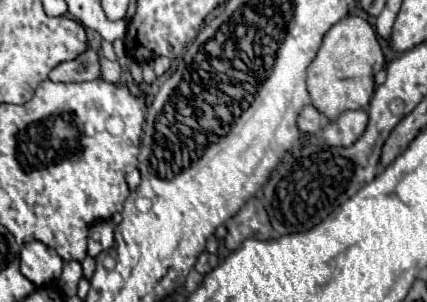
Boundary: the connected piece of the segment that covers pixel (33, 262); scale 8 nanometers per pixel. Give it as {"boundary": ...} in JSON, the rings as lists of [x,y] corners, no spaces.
{"boundary":[[[39,240],[27,242],[21,248],[21,274],[35,286],[45,286],[61,276],[63,260],[55,250]]]}

